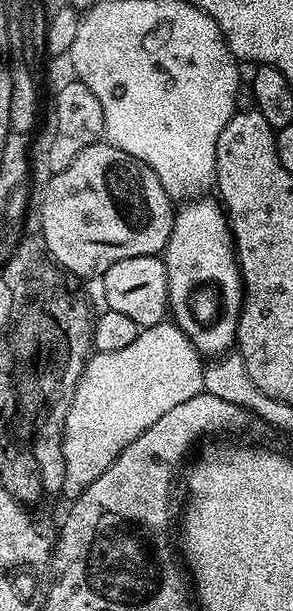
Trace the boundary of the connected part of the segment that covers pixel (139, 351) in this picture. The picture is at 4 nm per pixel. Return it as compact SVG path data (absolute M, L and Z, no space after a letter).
M171 321L140 330L137 339L122 350L94 352L84 362L82 375L73 387L73 397L70 397L67 406L62 439L66 473L62 496L71 501L78 498L142 431L161 419L170 408L201 393L204 390L204 366L202 356L193 347L192 341Z

